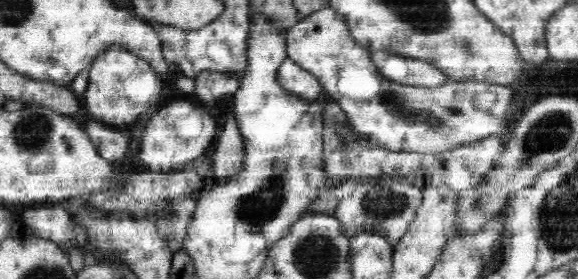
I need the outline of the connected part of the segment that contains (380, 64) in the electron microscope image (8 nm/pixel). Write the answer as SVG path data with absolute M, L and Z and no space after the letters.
M371 52L373 65L388 80L399 81L401 85L439 87L447 83L447 77L421 59L405 59L389 52Z

